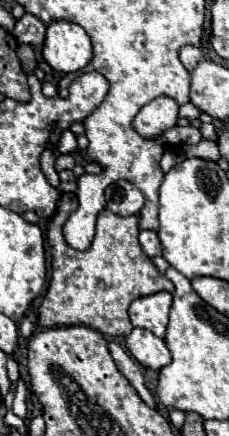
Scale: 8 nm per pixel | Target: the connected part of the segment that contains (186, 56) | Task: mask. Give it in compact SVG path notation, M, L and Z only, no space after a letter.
M185 46L185 48L179 52L179 58L181 58L183 66L191 72L191 70L195 70L195 66L197 66L199 62L203 62L205 54L203 54L199 48L195 48L195 46Z

